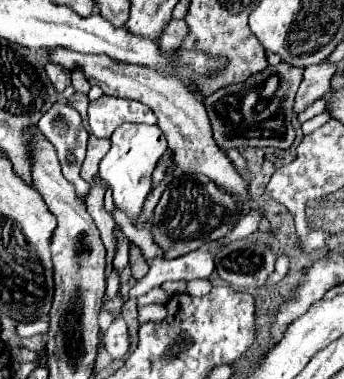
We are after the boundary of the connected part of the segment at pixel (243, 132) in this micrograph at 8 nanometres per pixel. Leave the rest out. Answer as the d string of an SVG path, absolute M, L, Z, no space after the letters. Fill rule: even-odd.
M280 62L278 66L268 66L260 74L248 78L242 84L224 86L218 92L204 98L204 108L208 110L212 136L222 150L244 148L244 146L274 146L286 150L294 144L296 132L290 124L292 118L292 96L302 82L304 68L288 66Z

